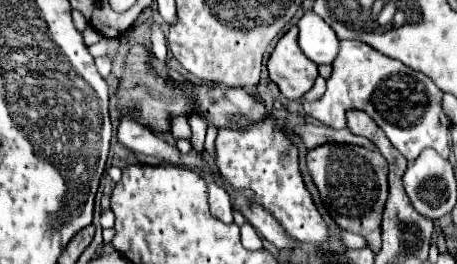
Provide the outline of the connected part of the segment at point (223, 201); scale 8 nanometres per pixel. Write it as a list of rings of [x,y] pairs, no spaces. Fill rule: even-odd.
[[[215,183],[207,185],[207,193],[209,193],[209,207],[211,207],[211,215],[217,217],[223,223],[231,223],[233,221],[233,207],[229,201],[229,195]]]

